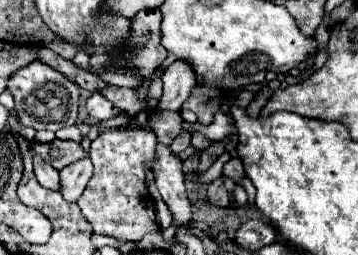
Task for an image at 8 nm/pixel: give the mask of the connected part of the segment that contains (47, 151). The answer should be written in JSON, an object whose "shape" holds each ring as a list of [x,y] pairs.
{"shape":[[[54,140],[50,144],[34,144],[34,150],[48,162],[52,164],[56,170],[62,170],[64,166],[78,162],[86,156],[86,152],[82,150],[80,142],[74,140]]]}

